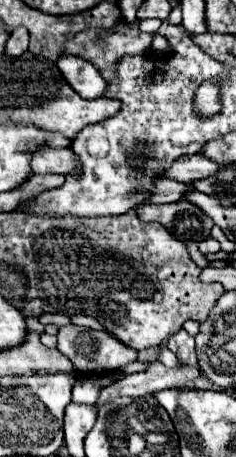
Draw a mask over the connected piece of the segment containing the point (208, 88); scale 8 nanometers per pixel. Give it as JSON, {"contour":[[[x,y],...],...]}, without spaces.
{"contour":[[[203,83],[199,87],[199,93],[195,95],[195,109],[199,109],[201,115],[211,115],[219,111],[219,89],[215,83]]]}

